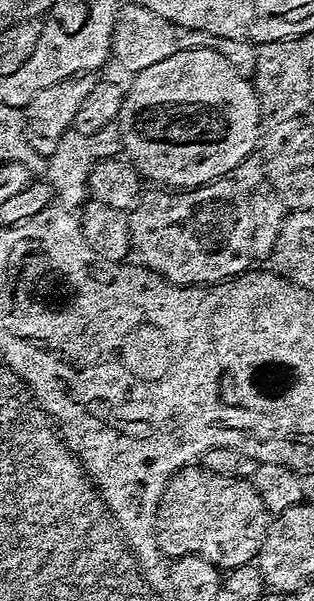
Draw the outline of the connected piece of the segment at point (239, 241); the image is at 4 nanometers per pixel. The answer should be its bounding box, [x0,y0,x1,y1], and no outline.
[128,179,253,286]

